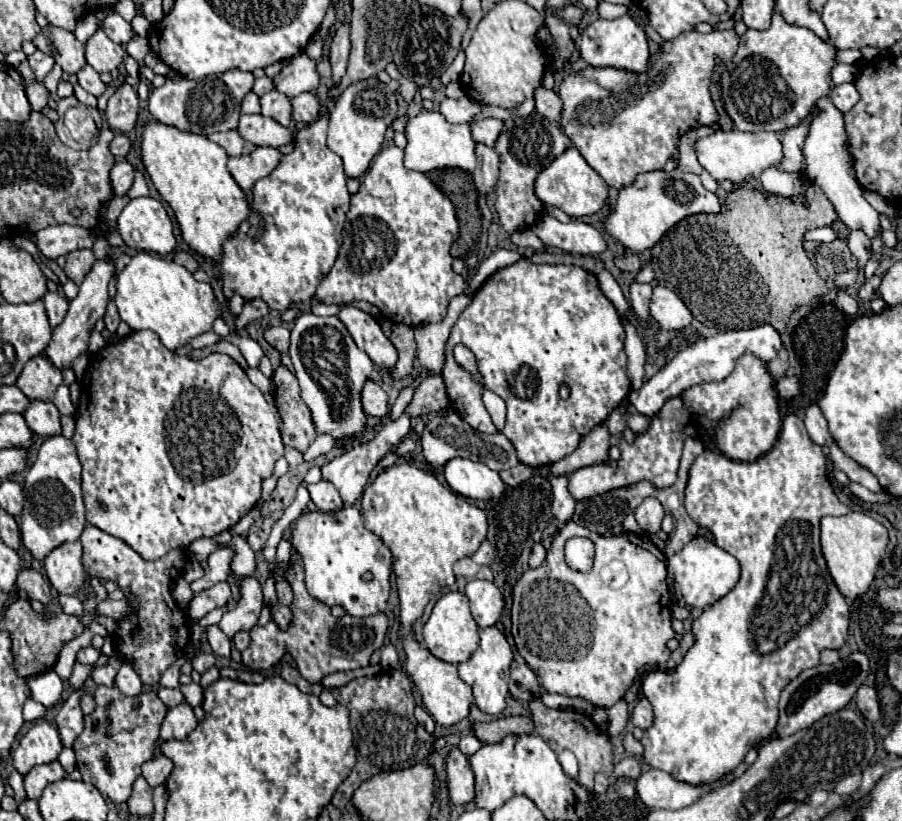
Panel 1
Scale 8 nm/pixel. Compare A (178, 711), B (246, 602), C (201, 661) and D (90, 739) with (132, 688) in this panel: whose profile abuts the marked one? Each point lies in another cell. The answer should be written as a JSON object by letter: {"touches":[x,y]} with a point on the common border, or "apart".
{"A":"apart","B":"apart","C":"apart","D":{"touches":[123,692]}}

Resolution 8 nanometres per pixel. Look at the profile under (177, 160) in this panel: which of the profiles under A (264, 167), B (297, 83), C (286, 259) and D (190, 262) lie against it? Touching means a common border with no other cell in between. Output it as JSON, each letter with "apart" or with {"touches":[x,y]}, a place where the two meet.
{"A":{"touches":[233,177]},"B":"apart","C":{"touches":[249,230]},"D":{"touches":[193,252]}}

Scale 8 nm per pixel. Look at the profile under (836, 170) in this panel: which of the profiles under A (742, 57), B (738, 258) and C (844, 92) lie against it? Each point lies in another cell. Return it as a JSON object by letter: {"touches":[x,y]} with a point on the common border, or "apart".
{"A":{"touches":[819,98]},"B":{"touches":[827,197]},"C":{"touches":[834,105]}}

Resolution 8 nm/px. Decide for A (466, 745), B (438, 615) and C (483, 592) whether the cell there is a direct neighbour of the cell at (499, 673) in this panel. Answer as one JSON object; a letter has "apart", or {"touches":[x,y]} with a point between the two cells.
{"A":"apart","B":{"touches":[475,648]},"C":{"touches":[488,625]}}

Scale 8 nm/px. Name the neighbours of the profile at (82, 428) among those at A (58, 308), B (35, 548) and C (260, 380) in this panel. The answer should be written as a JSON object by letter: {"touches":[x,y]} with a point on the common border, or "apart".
{"A":"apart","B":{"touches":[80,479]},"C":{"touches":[257,386]}}

